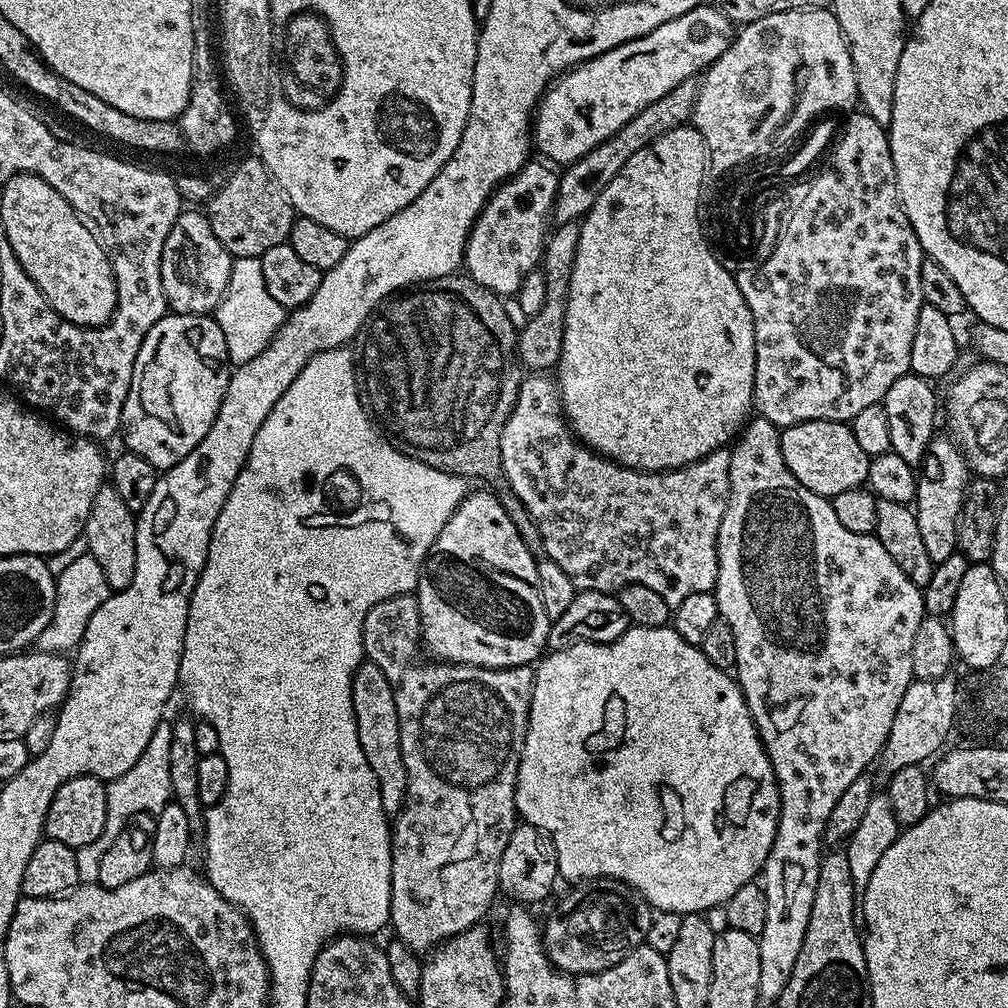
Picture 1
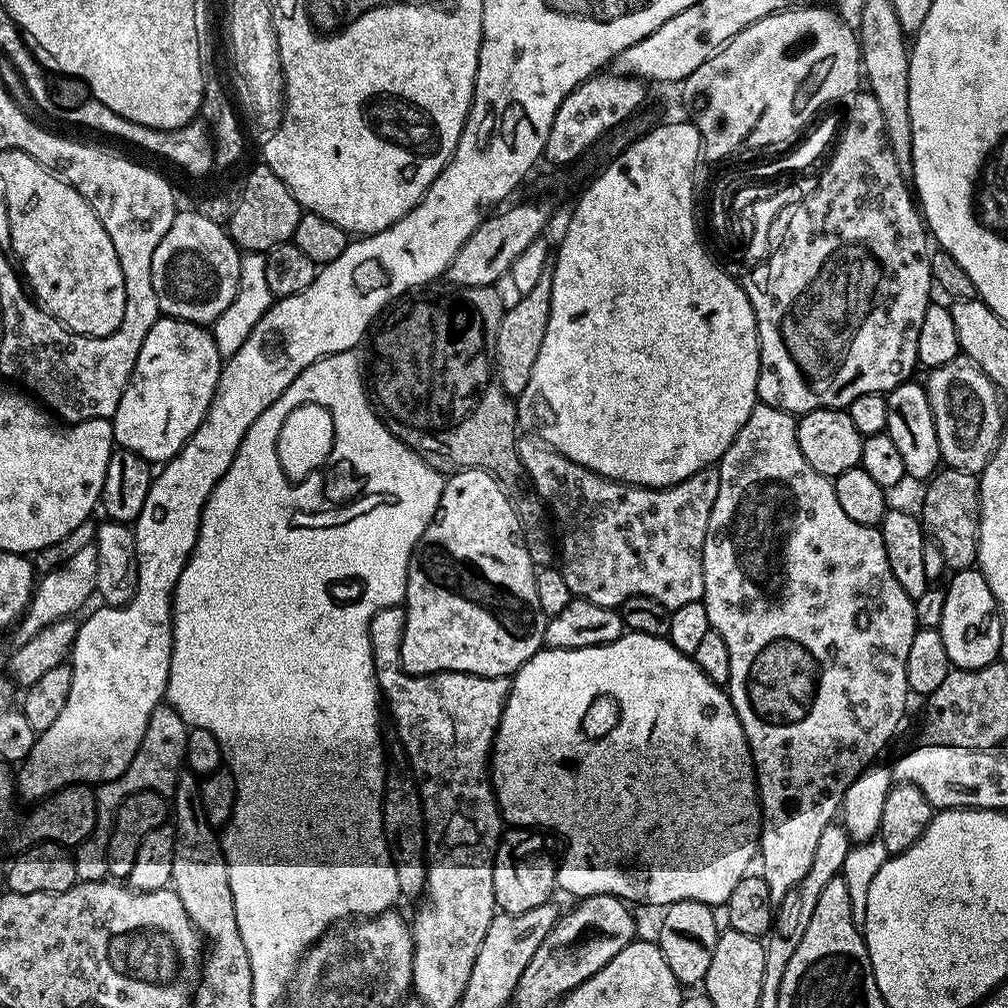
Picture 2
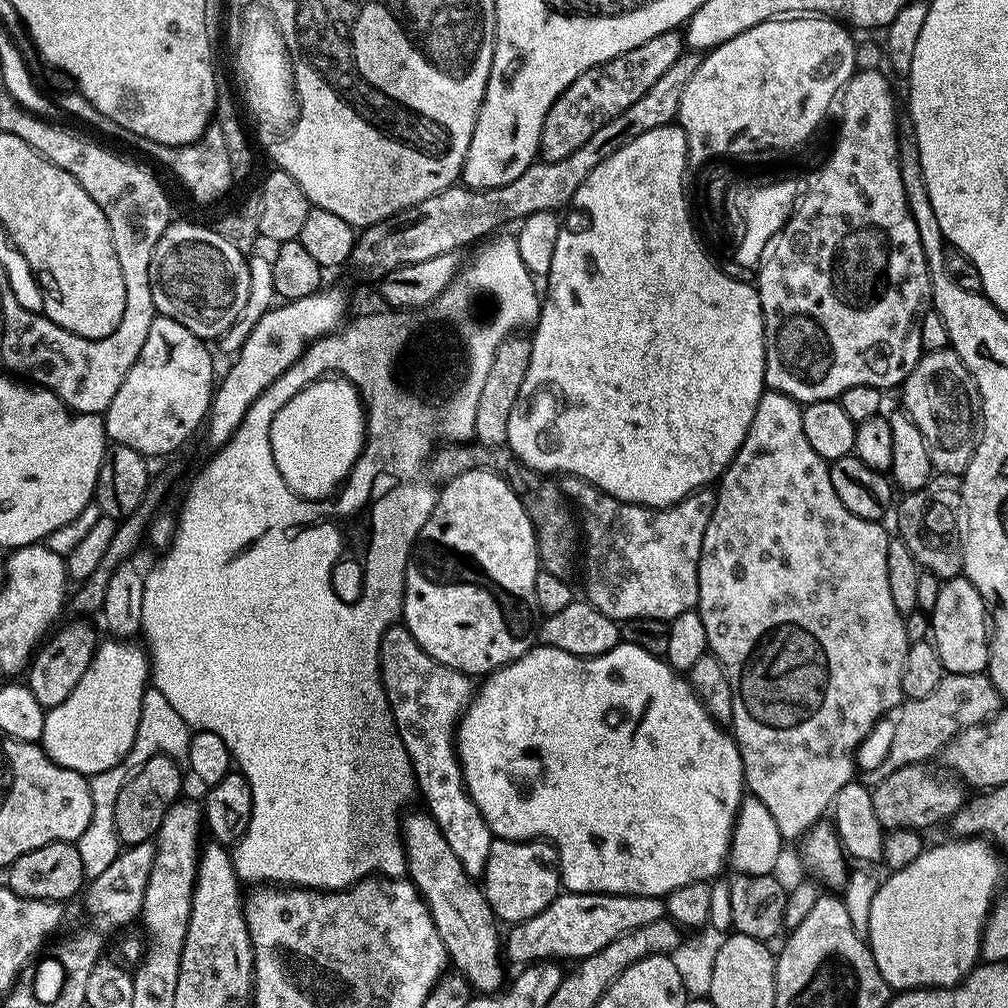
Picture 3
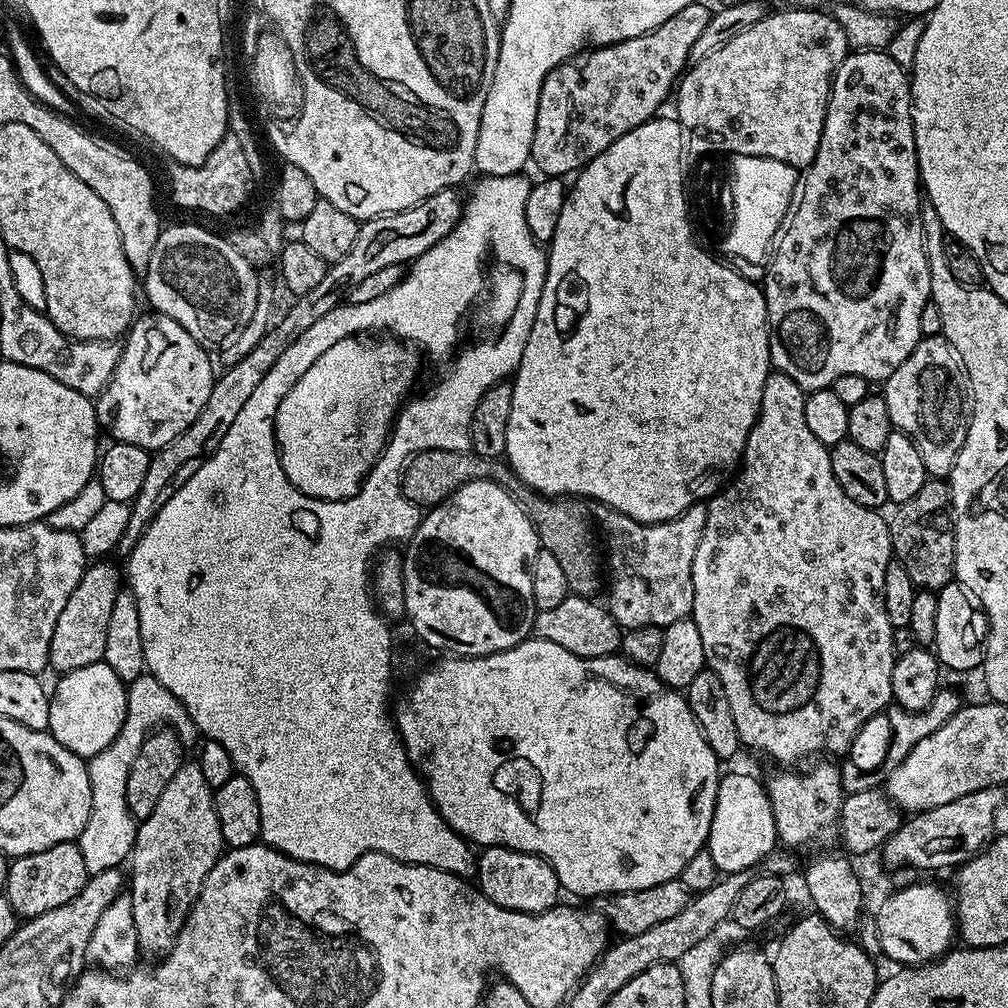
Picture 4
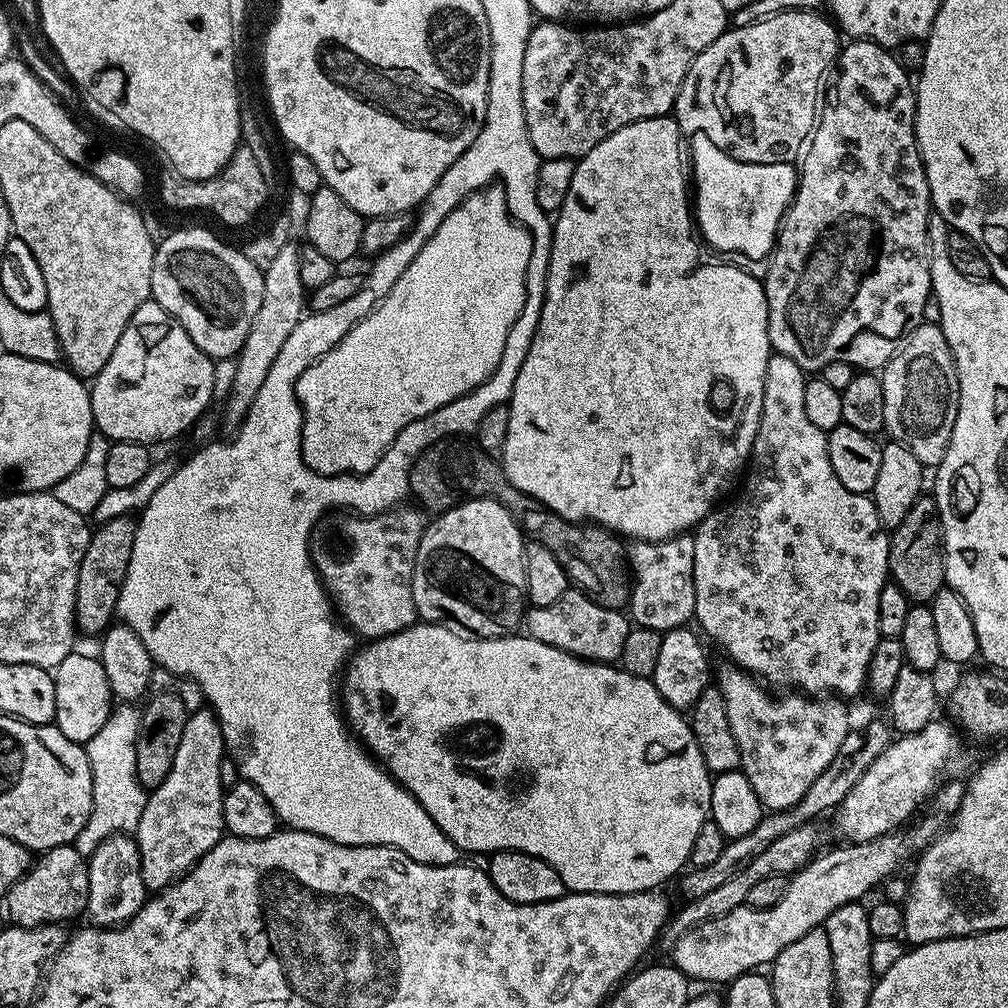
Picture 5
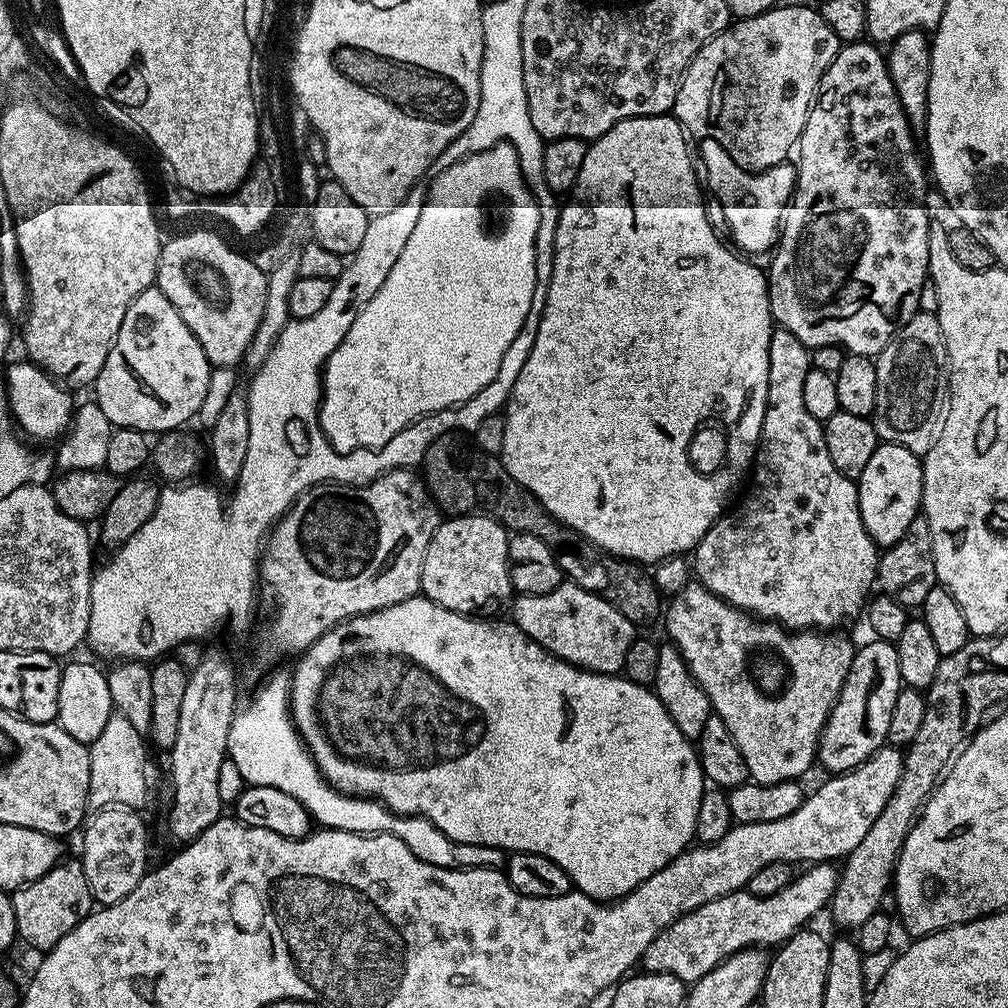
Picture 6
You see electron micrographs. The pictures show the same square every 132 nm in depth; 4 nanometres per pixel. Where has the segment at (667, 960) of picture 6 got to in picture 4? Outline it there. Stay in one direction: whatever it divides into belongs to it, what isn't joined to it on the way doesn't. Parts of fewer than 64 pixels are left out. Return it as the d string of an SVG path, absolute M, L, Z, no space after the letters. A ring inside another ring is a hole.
M1003 787L974 790L974 794L962 794L962 798L954 798L954 802L946 802L946 806L934 806L934 810L917 812L909 815L890 834L882 849L883 862L889 869L902 866L925 868L955 869L968 860L973 860L979 852L983 852L993 839L996 828L996 815L1004 804Z

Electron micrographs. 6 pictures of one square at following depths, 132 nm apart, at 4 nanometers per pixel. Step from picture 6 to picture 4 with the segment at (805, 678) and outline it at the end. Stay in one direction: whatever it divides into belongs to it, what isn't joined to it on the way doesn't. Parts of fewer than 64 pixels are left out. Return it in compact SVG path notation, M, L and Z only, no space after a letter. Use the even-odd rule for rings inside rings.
M816 764L809 772L800 770L776 770L766 789L770 806L773 807L776 839L787 849L804 848L812 844L828 827L835 825L840 818L841 769L832 764Z

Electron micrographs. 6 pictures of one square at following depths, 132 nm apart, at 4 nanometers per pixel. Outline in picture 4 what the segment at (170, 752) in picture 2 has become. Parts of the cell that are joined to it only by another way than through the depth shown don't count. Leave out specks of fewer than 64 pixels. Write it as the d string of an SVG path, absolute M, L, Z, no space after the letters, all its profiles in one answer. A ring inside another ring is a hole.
M151 674L139 676L127 685L127 689L126 718L122 722L122 730L118 730L118 738L114 738L106 750L86 760L90 778L90 818L86 818L86 826L80 832L78 843L89 876L120 868L123 860L125 863L131 857L138 821L126 806L126 778L134 758L138 758L138 750L142 750L142 742L146 742L148 735L161 726L175 728L182 734L185 745L195 745L198 740L196 727L188 719L186 706L182 706L182 702L178 702L178 698L174 698L174 694L170 694L158 678Z

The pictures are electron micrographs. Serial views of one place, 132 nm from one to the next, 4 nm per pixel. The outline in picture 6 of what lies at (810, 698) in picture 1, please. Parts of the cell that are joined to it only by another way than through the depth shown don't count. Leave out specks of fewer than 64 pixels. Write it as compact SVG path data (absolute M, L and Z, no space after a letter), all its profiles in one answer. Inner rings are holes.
M777 327L770 338L768 357L770 358L768 393L766 394L766 410L762 418L760 441L756 447L754 471L750 476L752 493L741 502L740 508L734 509L735 507L733 507L731 511L712 524L708 533L696 545L694 549L694 557L696 556L694 576L699 583L704 585L706 590L710 590L718 598L725 600L727 604L733 604L736 608L740 608L761 621L775 622L788 630L836 630L839 629L839 624L844 624L847 620L854 619L859 612L861 615L865 611L866 601L873 591L871 588L874 588L876 584L878 546L869 538L866 526L862 522L862 514L858 506L857 481L851 480L849 476L843 476L838 470L838 466L834 466L834 462L830 458L830 450L826 450L822 421L814 418L806 411L802 389L804 389L806 374L810 367L810 349L802 342L798 342L798 338L794 338L794 334L790 334L790 330Z

